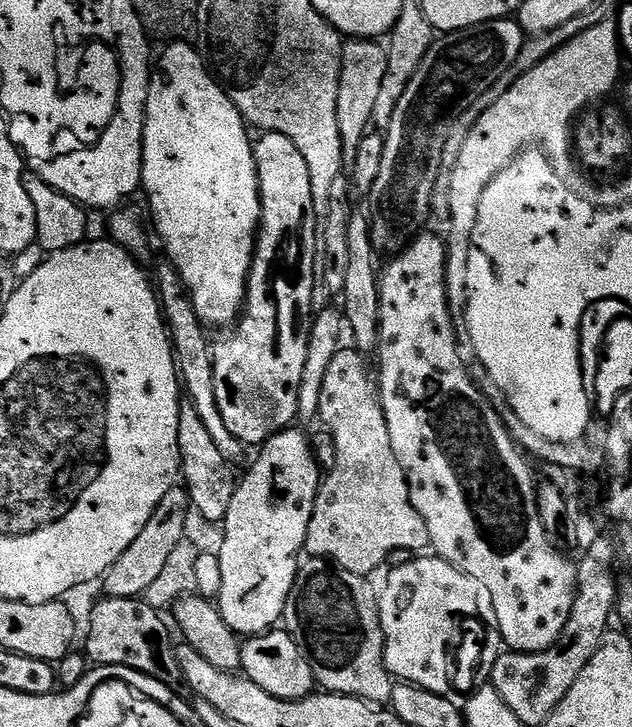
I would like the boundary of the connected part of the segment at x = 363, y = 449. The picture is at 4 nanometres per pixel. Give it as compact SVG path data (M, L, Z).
M344 346L334 354L334 362L330 362L330 367L326 369L319 419L323 427L333 434L337 448L336 462L320 485L304 547L311 557L327 559L337 567L365 578L389 561L392 550L406 548L419 553L431 545L426 522L414 509L405 472L398 462L398 456L394 454L384 408L380 402L380 389L374 379L373 369L372 372L368 369L368 360L369 357L363 352L357 352L355 347Z

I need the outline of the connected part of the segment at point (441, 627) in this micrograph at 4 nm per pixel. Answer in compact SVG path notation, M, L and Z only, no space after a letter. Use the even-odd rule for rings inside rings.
M435 554L417 555L416 559L404 566L398 566L388 572L388 581L384 584L384 592L379 593L380 625L384 631L384 661L388 671L397 681L414 684L417 688L425 688L439 696L448 696L452 691L452 674L444 659L444 641L448 632L452 615L457 610L469 613L473 609L473 599L480 589L473 577L467 576L460 568Z

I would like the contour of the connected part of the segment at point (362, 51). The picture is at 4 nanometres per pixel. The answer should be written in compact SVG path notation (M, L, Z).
M352 38L340 50L338 78L338 132L342 138L345 161L352 162L365 135L373 127L376 107L388 80L388 52L376 38Z

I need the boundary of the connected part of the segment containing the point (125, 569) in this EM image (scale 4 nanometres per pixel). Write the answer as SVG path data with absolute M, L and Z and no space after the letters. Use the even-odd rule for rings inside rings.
M177 484L168 490L165 497L156 505L155 512L142 528L142 533L134 538L134 542L103 575L105 590L103 593L112 598L138 598L147 593L151 583L158 578L159 572L166 566L171 551L185 539L188 512L190 513L190 501L187 489Z

